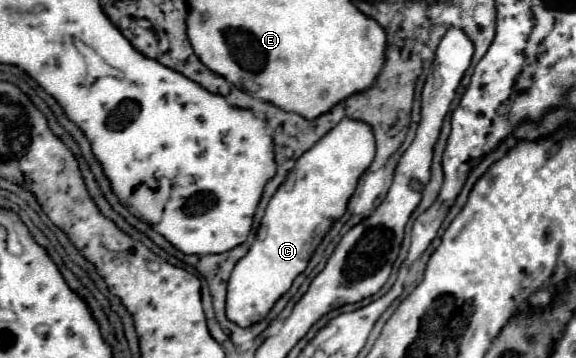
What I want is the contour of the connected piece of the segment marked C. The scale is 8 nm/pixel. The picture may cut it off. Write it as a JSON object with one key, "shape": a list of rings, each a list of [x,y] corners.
{"shape":[[[344,118],[298,158],[294,170],[290,170],[286,182],[282,182],[266,208],[258,242],[252,244],[248,254],[240,258],[232,270],[226,300],[226,316],[230,322],[246,328],[266,318],[274,302],[292,286],[294,278],[306,270],[310,256],[332,222],[344,214],[358,178],[372,164],[374,144],[374,132],[366,122]]]}

